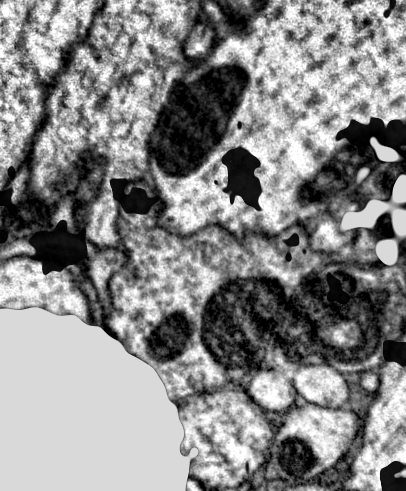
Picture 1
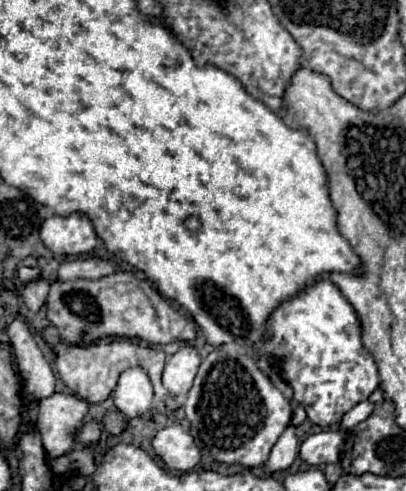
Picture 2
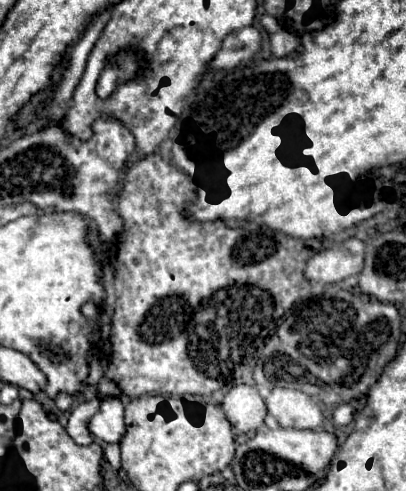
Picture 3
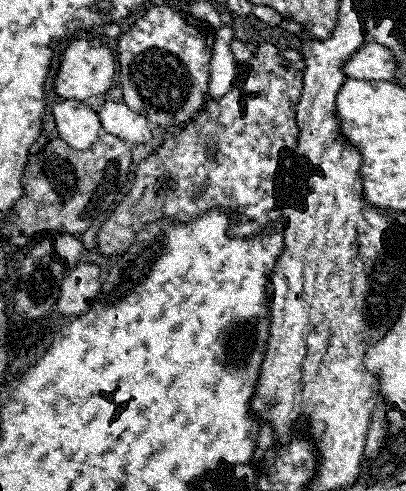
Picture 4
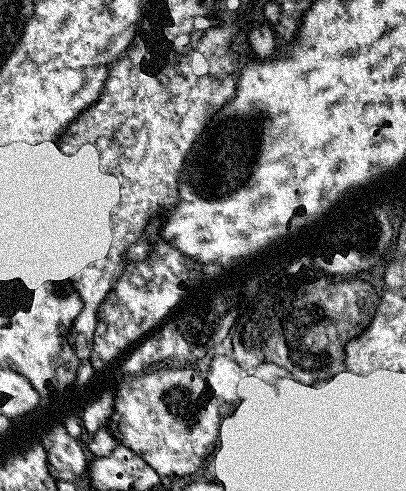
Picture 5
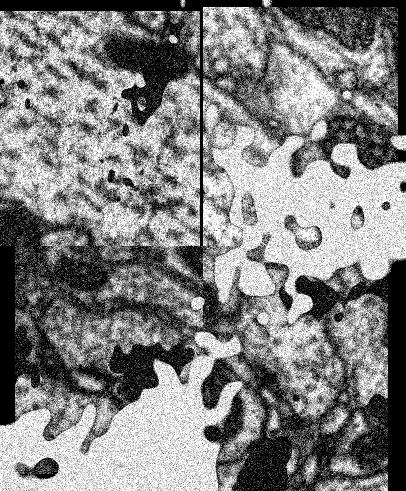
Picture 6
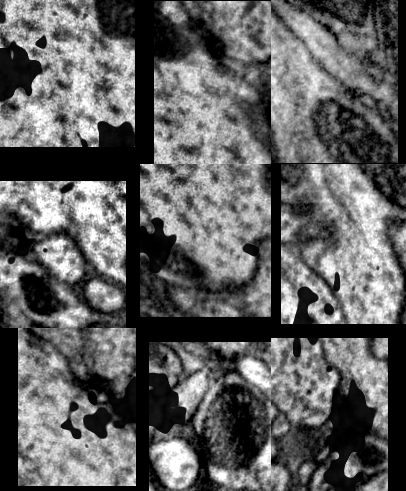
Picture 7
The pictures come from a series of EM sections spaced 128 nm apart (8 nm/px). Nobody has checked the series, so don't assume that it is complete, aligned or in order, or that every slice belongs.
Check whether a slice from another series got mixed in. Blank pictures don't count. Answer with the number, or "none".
none

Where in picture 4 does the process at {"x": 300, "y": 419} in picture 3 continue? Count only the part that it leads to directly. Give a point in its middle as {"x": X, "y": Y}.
{"x": 78, "y": 125}

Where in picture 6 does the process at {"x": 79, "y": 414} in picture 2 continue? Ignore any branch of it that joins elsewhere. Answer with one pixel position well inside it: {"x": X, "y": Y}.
{"x": 84, "y": 381}

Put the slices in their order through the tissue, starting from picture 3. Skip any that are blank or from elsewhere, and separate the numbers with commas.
3, 1, 5, 4, 7, 6, 2

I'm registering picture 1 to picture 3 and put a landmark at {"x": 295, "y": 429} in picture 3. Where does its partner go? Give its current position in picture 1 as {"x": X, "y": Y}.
{"x": 331, "y": 406}

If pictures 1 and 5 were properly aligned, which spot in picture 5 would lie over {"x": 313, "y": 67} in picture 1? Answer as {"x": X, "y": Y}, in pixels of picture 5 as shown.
{"x": 365, "y": 121}

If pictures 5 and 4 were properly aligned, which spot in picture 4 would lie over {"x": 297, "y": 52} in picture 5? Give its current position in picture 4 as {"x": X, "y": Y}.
{"x": 197, "y": 471}

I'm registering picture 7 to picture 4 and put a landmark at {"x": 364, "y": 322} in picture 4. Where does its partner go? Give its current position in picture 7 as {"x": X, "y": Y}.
{"x": 318, "y": 117}

